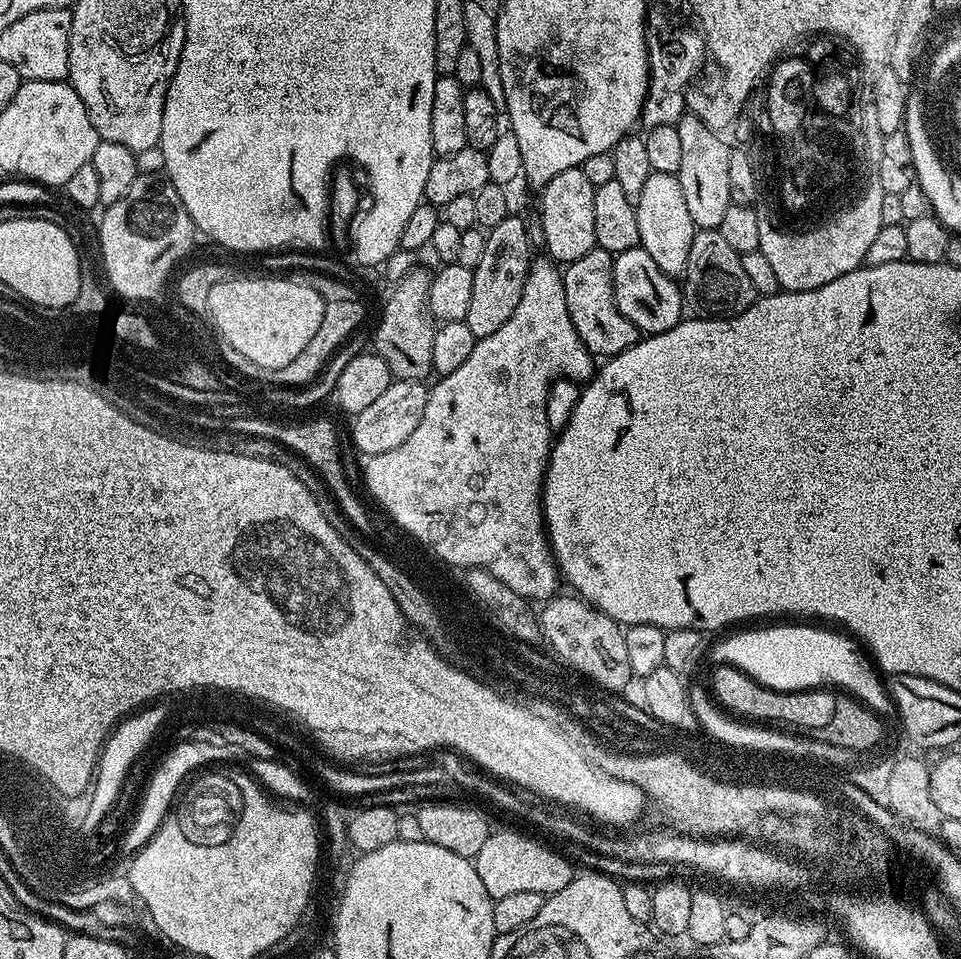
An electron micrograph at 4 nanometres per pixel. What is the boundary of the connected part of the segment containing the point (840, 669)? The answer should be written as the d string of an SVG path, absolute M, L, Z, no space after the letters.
M774 626L772 628L758 628L740 632L728 637L718 643L713 652L711 649L710 658L716 661L717 665L728 665L747 673L753 680L776 691L805 691L815 688L832 687L847 691L861 703L868 705L877 714L891 713L894 705L883 679L880 680L879 671L873 666L867 653L845 633L838 634L828 630L820 630L810 626Z

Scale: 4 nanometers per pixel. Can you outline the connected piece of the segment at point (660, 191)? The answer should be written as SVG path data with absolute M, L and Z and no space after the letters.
M652 171L642 186L642 194L634 202L638 218L640 247L654 258L658 270L673 278L683 277L686 270L686 258L690 258L690 242L694 242L697 226L690 218L690 209L686 207L686 198L682 195L682 182L677 174L658 174Z

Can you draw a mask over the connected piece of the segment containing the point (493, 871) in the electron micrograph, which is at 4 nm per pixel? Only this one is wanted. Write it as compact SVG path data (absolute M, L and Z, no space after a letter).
M493 831L486 838L486 846L478 850L474 863L478 878L482 878L482 886L486 886L493 900L506 898L506 894L518 894L518 890L551 894L562 890L562 886L571 882L574 875L574 869L554 849L520 832Z

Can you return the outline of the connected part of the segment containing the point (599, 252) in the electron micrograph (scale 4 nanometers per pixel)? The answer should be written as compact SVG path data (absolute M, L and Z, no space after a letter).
M594 247L590 254L578 258L578 262L563 269L566 310L570 310L570 322L578 330L589 352L596 358L617 356L622 350L634 346L642 336L634 322L630 322L620 313L612 298L613 259L613 253Z

